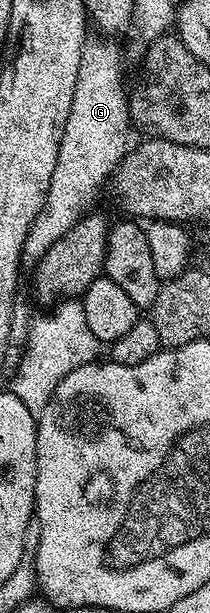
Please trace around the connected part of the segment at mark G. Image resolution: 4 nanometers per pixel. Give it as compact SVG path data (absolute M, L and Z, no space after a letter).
M86 39L79 58L79 78L75 78L71 114L67 114L59 158L55 162L55 174L51 174L45 205L39 210L35 222L31 222L25 239L23 256L26 261L40 260L47 249L59 242L59 238L86 215L93 195L103 188L130 147L129 128L127 88L121 85L121 60L107 41Z

